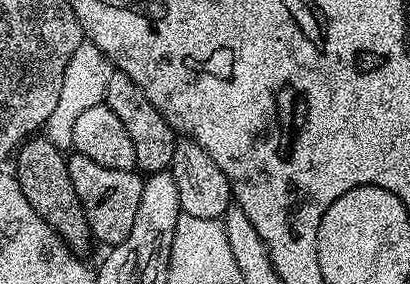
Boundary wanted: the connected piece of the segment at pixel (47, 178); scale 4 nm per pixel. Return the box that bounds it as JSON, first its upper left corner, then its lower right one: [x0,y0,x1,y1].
[16,136,92,255]

